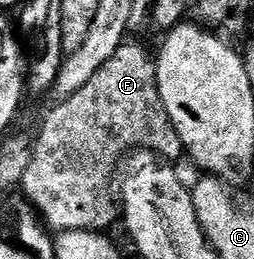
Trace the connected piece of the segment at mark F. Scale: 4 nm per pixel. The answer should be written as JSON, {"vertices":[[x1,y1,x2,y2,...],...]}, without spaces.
{"vertices":[[121,45,110,59,106,59,106,63,102,63,102,67,98,67,96,74,90,78,90,83,86,83,86,87,82,87,82,91,63,98,56,104,60,105,49,111,40,134,35,134,30,167,26,167,22,190,24,189,23,196,40,220,57,234,79,229,108,231,115,221,117,224,121,220,122,209,114,200,112,176,133,151,157,154,168,163,176,163,172,161,185,156,182,139,166,111,158,89,153,54,148,54,140,45]]}

